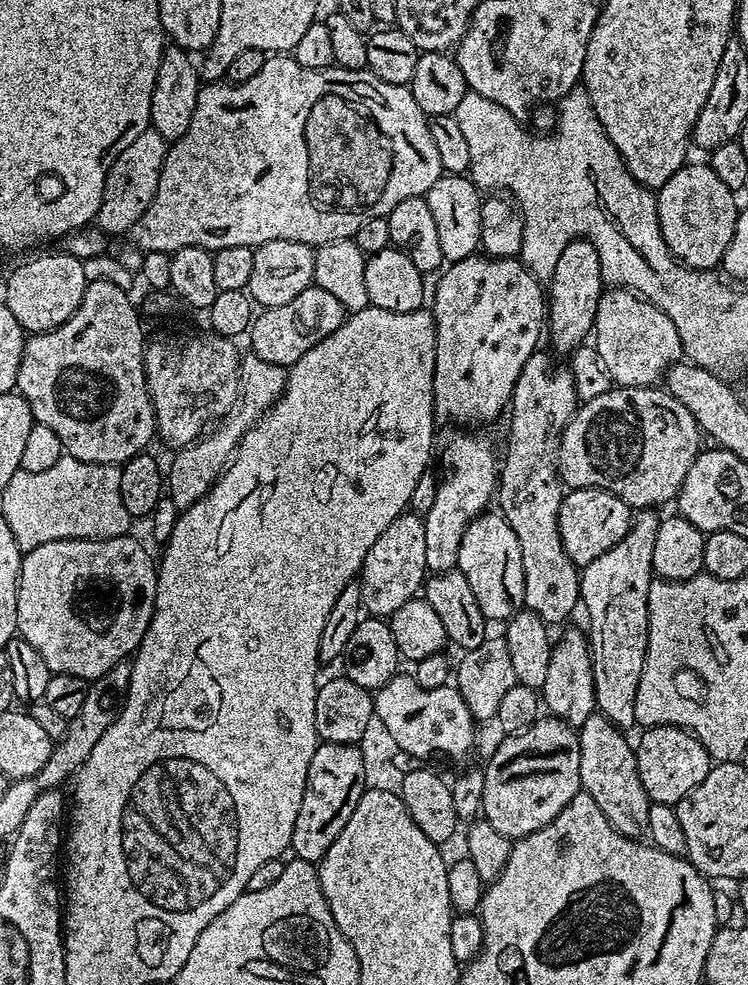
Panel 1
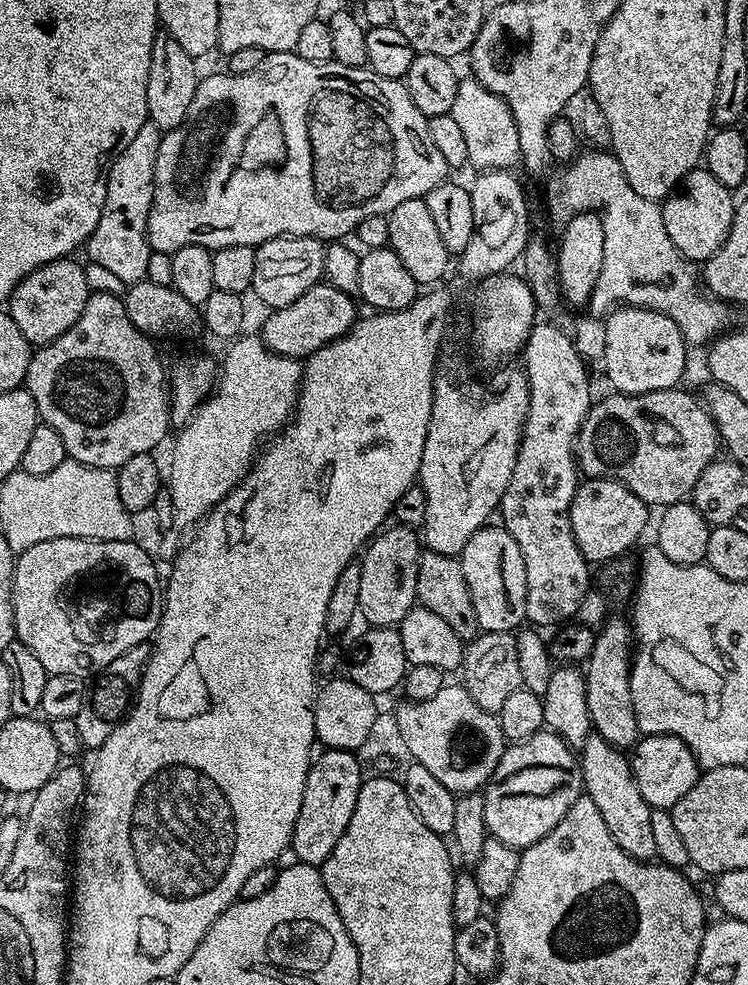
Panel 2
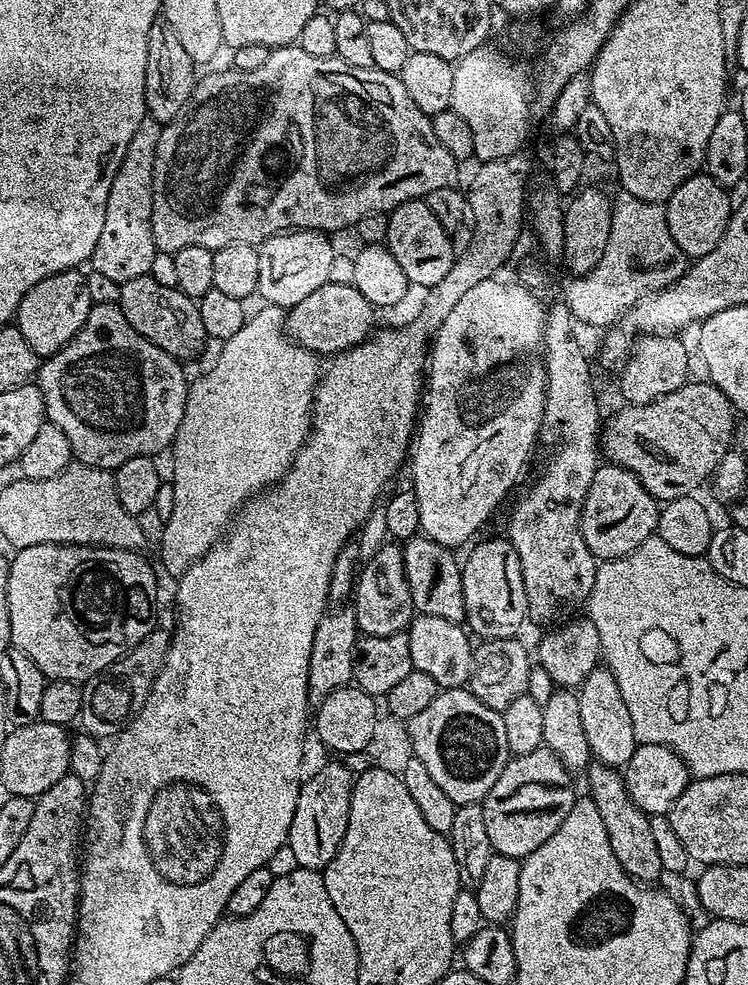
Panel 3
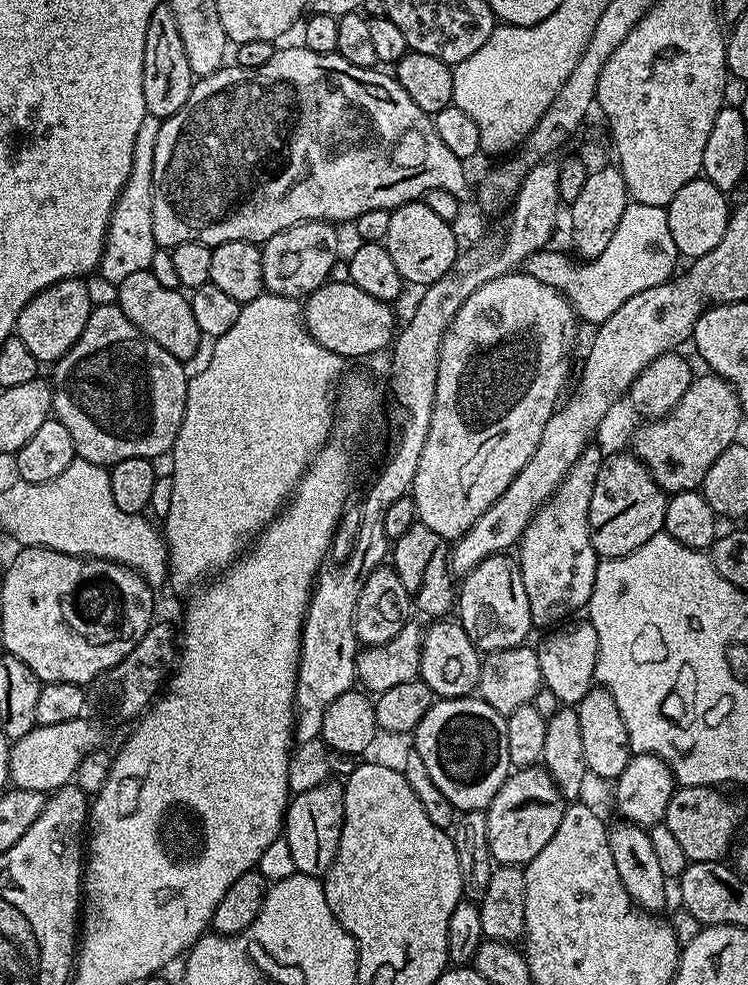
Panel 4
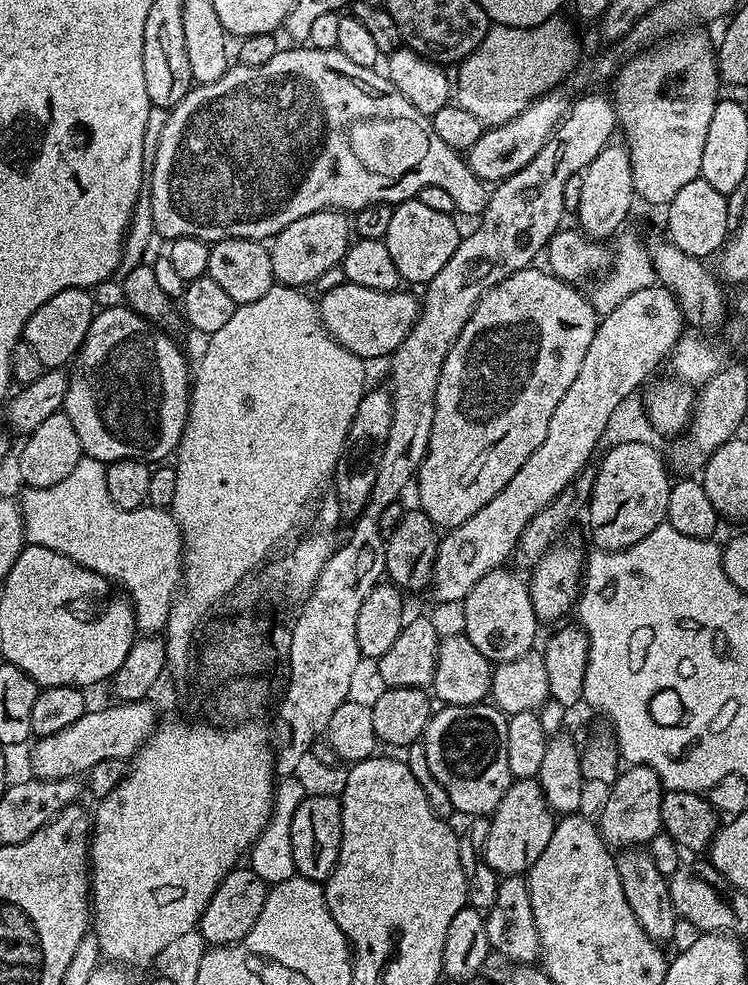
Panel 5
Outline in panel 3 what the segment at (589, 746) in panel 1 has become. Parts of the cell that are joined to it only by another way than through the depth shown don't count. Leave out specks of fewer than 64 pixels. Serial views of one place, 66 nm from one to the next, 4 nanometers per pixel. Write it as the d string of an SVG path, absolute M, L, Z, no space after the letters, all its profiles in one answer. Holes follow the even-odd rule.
M592 762L586 769L587 776L587 795L594 802L594 806L598 806L598 814L602 814L602 822L606 826L606 838L610 838L610 850L614 850L614 858L618 858L622 870L626 870L630 878L639 880L645 886L659 881L656 879L661 878L663 868L657 843L653 839L651 817L637 806L634 798L630 798L623 775L610 766Z

